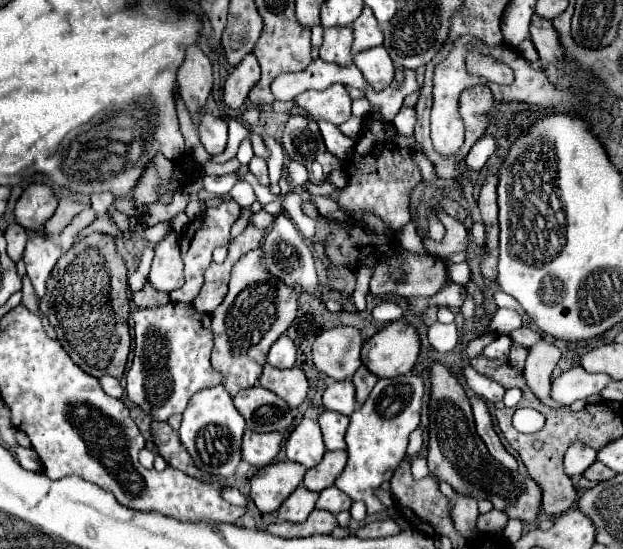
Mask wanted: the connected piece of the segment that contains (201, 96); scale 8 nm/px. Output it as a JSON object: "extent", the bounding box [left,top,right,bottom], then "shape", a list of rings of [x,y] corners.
{"extent":[177,45,213,115],"shape":[[[191,45],[185,51],[183,65],[177,71],[177,83],[189,113],[193,115],[201,111],[213,87],[213,73],[211,73],[211,61],[197,45]]]}

